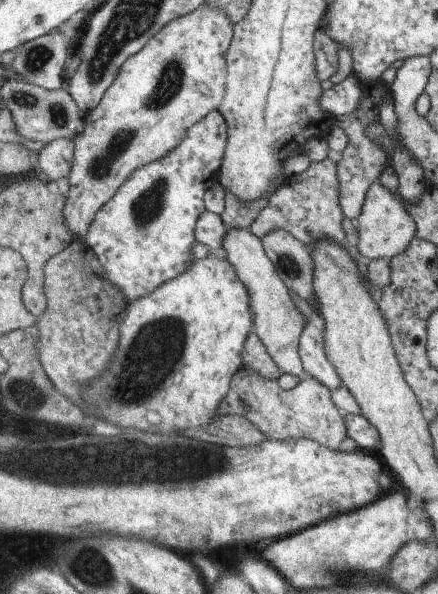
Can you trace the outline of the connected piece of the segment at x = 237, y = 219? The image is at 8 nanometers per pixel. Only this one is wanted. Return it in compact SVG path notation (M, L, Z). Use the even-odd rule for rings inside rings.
M226 191L226 207L220 217L229 229L233 227L249 229L266 210L273 195L273 193L269 193L258 201L248 203L238 199L233 191Z

